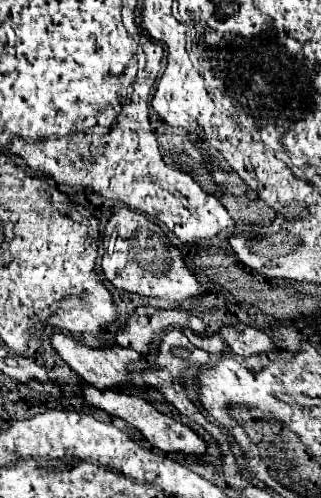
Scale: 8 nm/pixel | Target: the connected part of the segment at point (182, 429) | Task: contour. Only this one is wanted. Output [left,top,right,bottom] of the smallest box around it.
[81,381,205,455]

